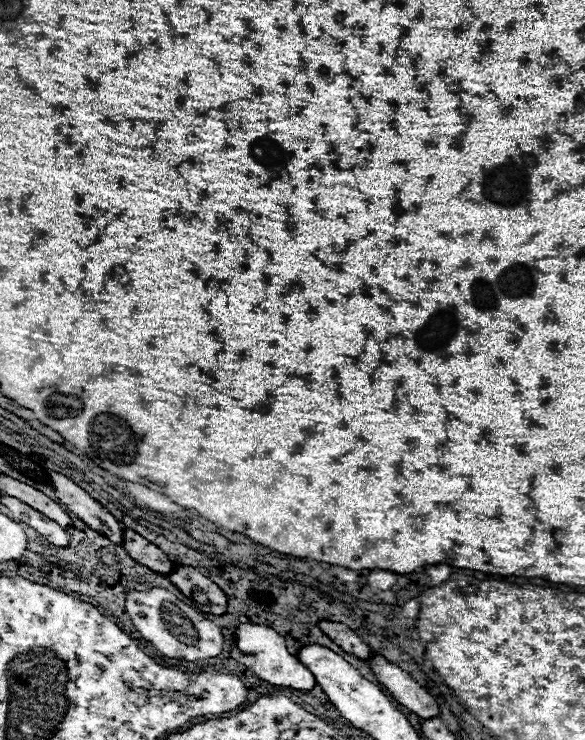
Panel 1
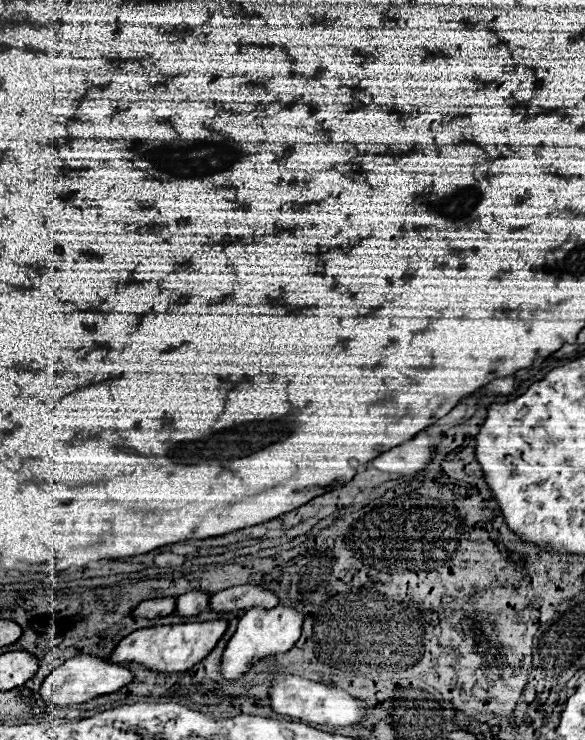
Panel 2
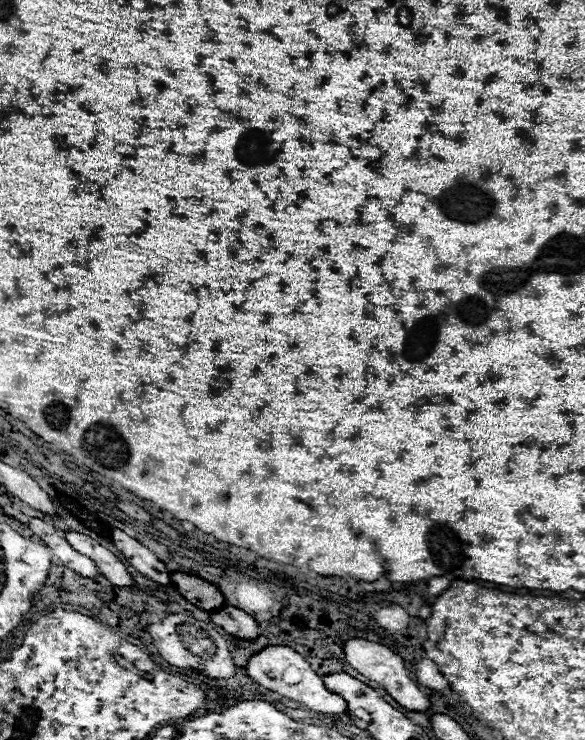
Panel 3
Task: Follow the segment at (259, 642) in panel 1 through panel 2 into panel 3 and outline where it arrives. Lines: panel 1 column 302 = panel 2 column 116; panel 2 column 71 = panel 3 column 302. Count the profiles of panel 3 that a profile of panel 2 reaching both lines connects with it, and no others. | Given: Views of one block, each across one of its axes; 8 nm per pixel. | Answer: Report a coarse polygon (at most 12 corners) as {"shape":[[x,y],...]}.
{"shape":[[288,646],[248,660],[260,686],[322,714],[348,704]]}

